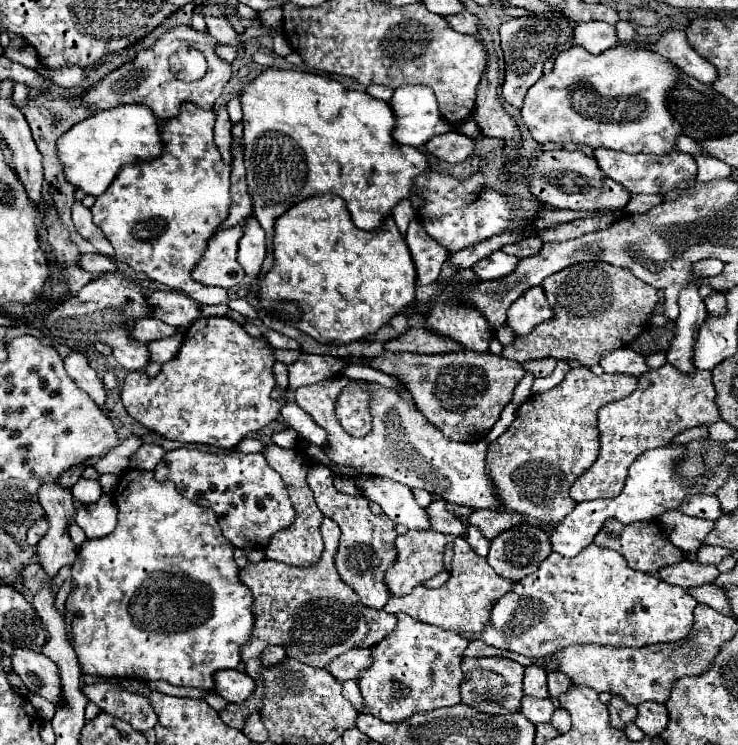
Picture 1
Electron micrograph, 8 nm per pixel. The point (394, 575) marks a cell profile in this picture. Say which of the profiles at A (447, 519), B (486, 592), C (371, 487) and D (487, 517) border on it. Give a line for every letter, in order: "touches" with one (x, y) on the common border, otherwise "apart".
A: touches (443, 532)
B: touches (406, 594)
C: touches (419, 529)
D: apart

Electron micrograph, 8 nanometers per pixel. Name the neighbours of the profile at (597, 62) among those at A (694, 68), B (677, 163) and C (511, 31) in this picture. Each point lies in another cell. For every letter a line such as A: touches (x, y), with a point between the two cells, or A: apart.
A: touches (666, 58)
B: touches (637, 152)
C: touches (528, 90)

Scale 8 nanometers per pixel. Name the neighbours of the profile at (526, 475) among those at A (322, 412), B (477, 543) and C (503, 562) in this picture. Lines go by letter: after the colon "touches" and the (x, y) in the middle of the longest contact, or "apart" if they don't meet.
A: touches (489, 478)
B: apart
C: touches (536, 522)

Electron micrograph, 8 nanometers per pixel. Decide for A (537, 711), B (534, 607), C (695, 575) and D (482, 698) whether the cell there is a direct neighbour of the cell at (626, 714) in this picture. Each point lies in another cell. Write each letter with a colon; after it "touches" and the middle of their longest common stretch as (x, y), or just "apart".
A: apart
B: apart
C: apart
D: apart

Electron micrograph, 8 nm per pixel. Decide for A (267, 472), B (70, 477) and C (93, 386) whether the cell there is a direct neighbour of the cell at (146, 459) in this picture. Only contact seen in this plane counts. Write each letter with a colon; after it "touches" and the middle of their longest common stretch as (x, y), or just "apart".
A: touches (158, 461)
B: apart
C: apart

